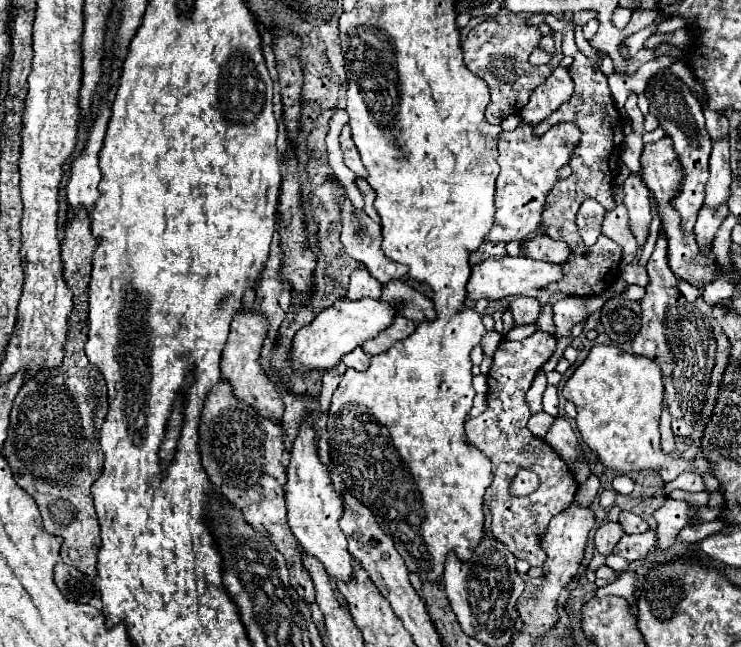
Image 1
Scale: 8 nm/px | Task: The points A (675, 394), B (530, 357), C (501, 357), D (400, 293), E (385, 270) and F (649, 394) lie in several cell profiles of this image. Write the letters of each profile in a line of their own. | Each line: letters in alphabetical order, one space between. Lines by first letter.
A
B C
D
E
F

